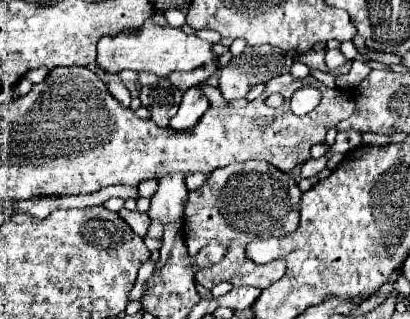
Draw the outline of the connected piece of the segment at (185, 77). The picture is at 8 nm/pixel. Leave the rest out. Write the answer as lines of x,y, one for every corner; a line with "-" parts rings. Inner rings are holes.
213,62
213,64
205,64
205,66
201,66
201,68
195,68
195,70
191,70
191,72
173,72
173,74
169,74
169,80
171,80
181,92
185,92
185,90
189,90
189,88
193,88
193,86
199,86
199,84
207,82
209,76
215,74
215,70
217,70
217,64

